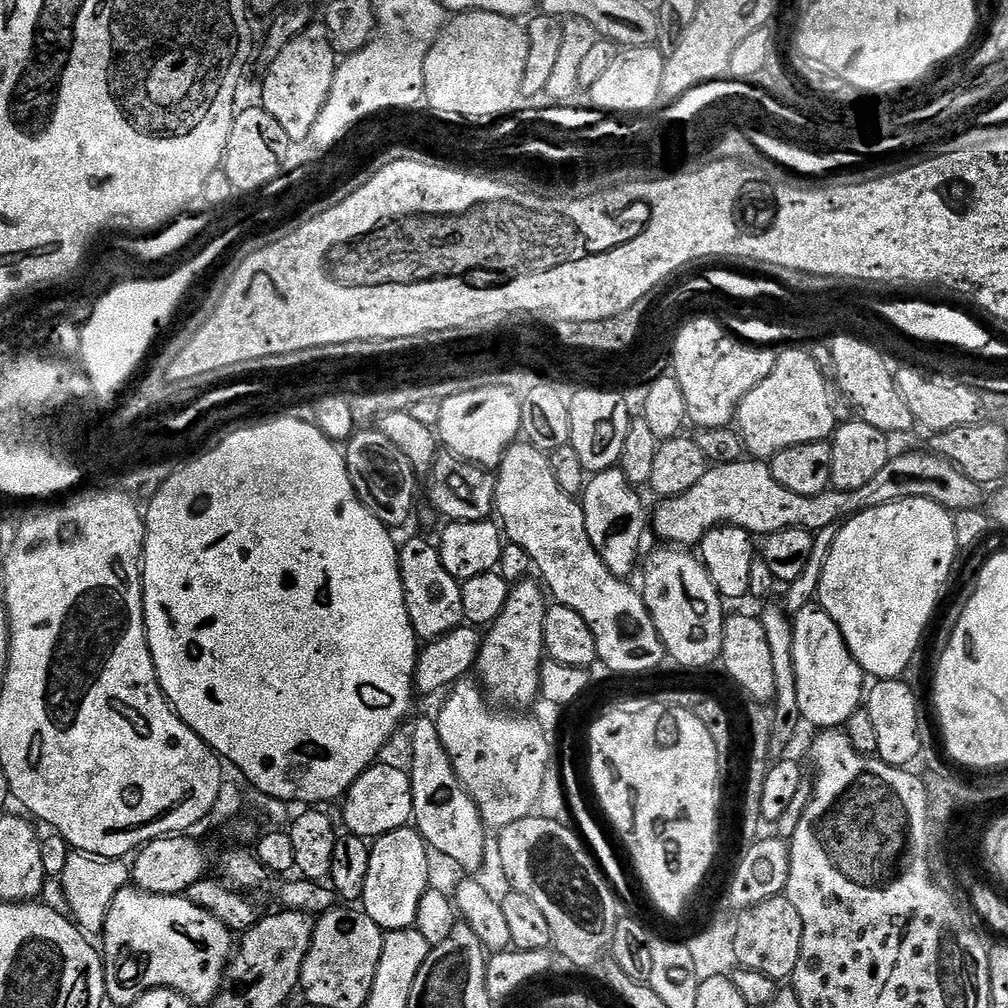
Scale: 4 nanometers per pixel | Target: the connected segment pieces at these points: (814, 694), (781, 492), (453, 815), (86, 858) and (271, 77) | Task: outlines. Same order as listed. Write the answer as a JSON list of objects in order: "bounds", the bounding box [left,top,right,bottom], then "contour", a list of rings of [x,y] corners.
[{"bounds":[792,606,866,730],"contour":[[[809,606],[795,613],[792,623],[794,630],[794,670],[798,706],[801,717],[808,720],[816,730],[836,730],[847,725],[848,719],[861,711],[866,700],[866,673],[860,667],[852,651],[842,638],[842,630],[819,606]]]},{"bounds":[650,450,985,546],"contour":[[[931,450],[902,453],[889,459],[886,466],[878,470],[878,478],[870,478],[870,482],[866,482],[866,486],[858,486],[858,490],[842,492],[831,487],[827,492],[813,496],[786,490],[786,486],[781,486],[774,479],[771,467],[765,461],[745,458],[709,467],[700,481],[686,490],[686,494],[661,499],[656,513],[651,513],[650,528],[668,546],[699,545],[710,530],[721,526],[744,528],[760,538],[791,528],[801,528],[815,534],[834,523],[841,525],[859,512],[910,498],[933,500],[953,514],[974,510],[985,503],[984,492],[985,489],[974,482],[974,478],[966,478],[966,474],[962,474],[962,470],[954,467],[945,456]]]},{"bounds":[408,716,488,874],"contour":[[[422,716],[412,730],[412,762],[408,765],[414,794],[414,824],[429,847],[447,854],[466,874],[476,874],[486,860],[488,827],[472,796],[457,776],[450,756],[442,744],[435,717]]]},{"bounds":[40,851,130,933],"contour":[[[69,851],[66,870],[60,877],[47,877],[40,895],[41,903],[50,906],[56,913],[67,915],[69,912],[75,923],[85,933],[103,933],[106,918],[118,890],[129,887],[130,868],[123,859],[102,860],[87,852]]]},{"bounds":[262,23,338,142],"contour":[[[323,23],[315,24],[305,28],[300,35],[293,38],[290,46],[286,46],[286,50],[282,50],[282,54],[278,54],[278,58],[274,58],[274,62],[267,65],[265,72],[268,73],[264,76],[262,106],[271,116],[278,118],[282,130],[286,130],[286,134],[290,134],[290,138],[294,138],[297,142],[311,141],[314,126],[330,98],[338,63],[338,53],[332,46],[332,36],[328,33],[327,27]]]}]

